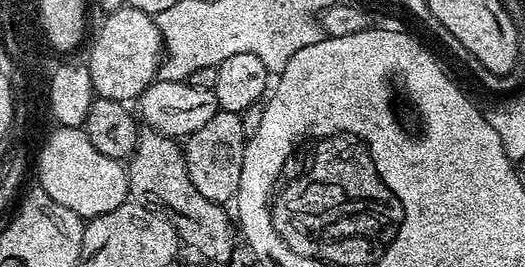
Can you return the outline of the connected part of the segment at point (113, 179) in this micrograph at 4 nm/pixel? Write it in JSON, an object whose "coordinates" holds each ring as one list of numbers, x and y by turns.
{"coordinates":[[57,126,54,129,37,156,36,183,43,191,51,194,55,202,67,206,67,210,75,210,75,214,82,218,107,214,107,210,115,210,130,199,129,173,122,161,99,154,81,128]]}

